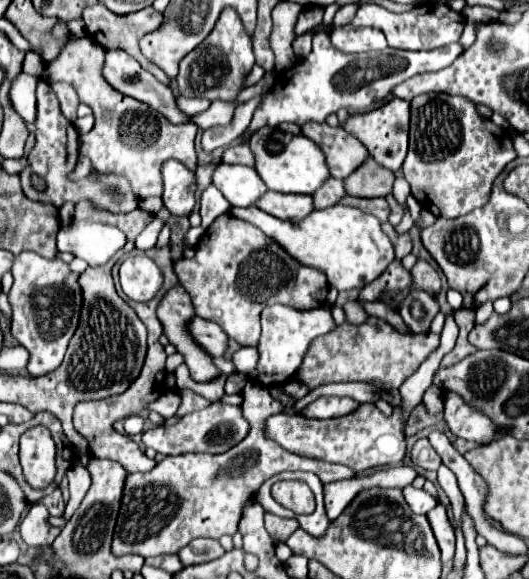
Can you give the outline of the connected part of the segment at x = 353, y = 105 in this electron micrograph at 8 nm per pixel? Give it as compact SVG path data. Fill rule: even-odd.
M317 32L313 36L311 54L303 62L281 72L271 92L261 98L261 104L257 106L249 124L249 134L259 130L261 126L279 126L281 122L293 122L299 126L303 126L305 122L325 122L325 118L339 108L347 108L353 114L365 112L379 100L391 96L393 86L397 86L399 82L415 74L437 72L451 64L463 50L465 48L455 42L437 50L423 52L385 48L383 52L345 54L331 44L329 34Z

